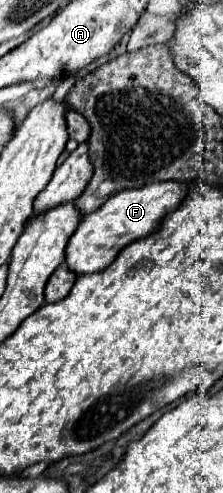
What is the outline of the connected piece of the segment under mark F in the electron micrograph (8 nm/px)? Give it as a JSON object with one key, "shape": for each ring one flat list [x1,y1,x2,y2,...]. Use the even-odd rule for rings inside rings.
{"shape":[[160,181,144,185,140,189,126,189,112,195,100,209,84,217,74,235,70,237,66,247,68,269,76,271,76,275,104,271,126,245,156,233,164,217,176,211,182,205,184,197,188,197,190,187,192,183]]}

